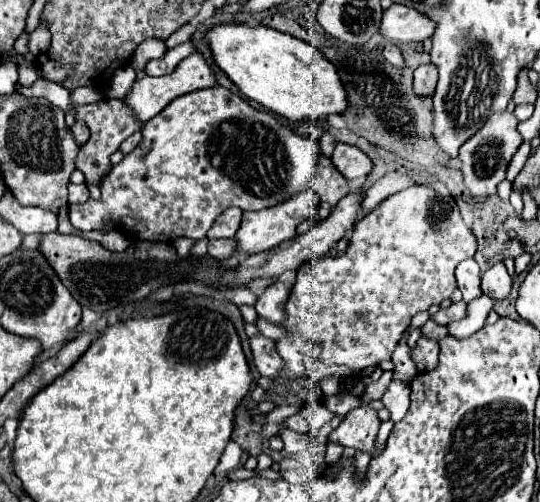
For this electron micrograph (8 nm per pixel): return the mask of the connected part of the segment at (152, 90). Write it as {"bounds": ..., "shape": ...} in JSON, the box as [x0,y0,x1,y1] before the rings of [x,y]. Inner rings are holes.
{"bounds":[125,53,217,121],"shape":[[[193,53],[191,57],[187,57],[187,59],[183,59],[179,65],[177,65],[177,69],[175,69],[175,73],[171,73],[171,75],[163,75],[163,77],[145,77],[145,79],[137,79],[135,81],[135,85],[133,85],[133,89],[131,89],[131,93],[127,95],[127,99],[125,99],[125,103],[129,105],[129,107],[133,107],[133,111],[135,111],[135,115],[137,115],[137,119],[139,121],[149,121],[151,117],[155,117],[169,101],[173,101],[175,97],[179,97],[179,95],[185,95],[185,93],[191,93],[191,91],[197,91],[197,89],[205,89],[205,87],[215,87],[217,85],[217,79],[215,79],[215,73],[211,71],[211,67],[207,65],[207,61],[205,61],[205,57],[201,55],[201,53]]]}

